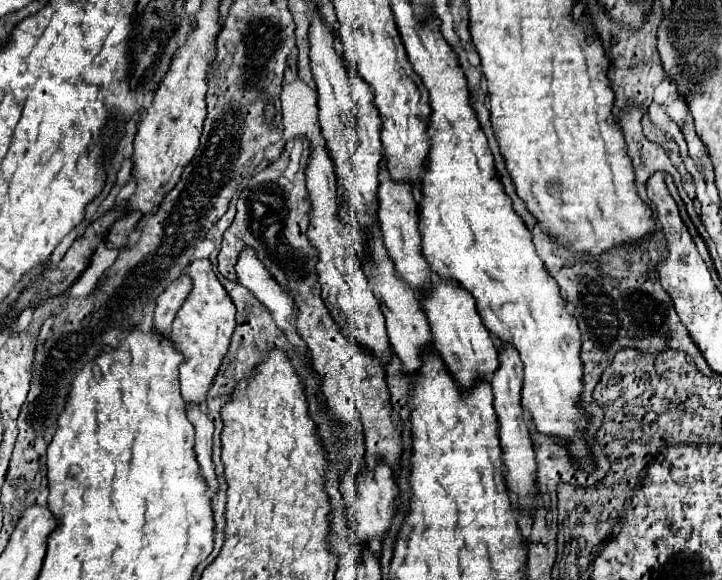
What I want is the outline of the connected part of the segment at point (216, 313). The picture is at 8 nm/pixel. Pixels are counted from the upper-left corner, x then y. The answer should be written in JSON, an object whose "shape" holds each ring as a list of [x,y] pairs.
{"shape":[[[195,260],[185,270],[193,280],[193,290],[179,308],[173,328],[171,328],[171,340],[177,346],[177,350],[183,352],[185,362],[181,364],[181,396],[189,404],[203,404],[207,398],[207,392],[219,372],[219,366],[223,362],[223,356],[229,348],[231,334],[235,330],[235,306],[217,280],[213,266],[209,260]]]}

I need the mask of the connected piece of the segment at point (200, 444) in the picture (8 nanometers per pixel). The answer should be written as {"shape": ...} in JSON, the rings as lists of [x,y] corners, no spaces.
{"shape":[[[191,406],[187,410],[187,416],[195,428],[195,454],[197,454],[199,466],[201,466],[201,474],[203,474],[209,490],[217,492],[219,482],[217,482],[217,474],[215,474],[215,464],[211,460],[213,422],[207,418],[207,414],[201,414],[201,406]]]}

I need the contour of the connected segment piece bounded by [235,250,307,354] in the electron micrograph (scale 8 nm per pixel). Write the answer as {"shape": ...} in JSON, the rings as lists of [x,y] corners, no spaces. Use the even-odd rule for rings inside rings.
{"shape":[[[243,252],[235,270],[239,282],[271,310],[277,326],[287,334],[287,338],[299,350],[299,354],[307,354],[307,346],[303,344],[303,340],[299,340],[299,334],[295,332],[295,302],[291,300],[291,296],[287,296],[287,292],[281,290],[275,278],[271,278],[267,268],[263,268],[263,264],[255,260],[255,252]]]}

